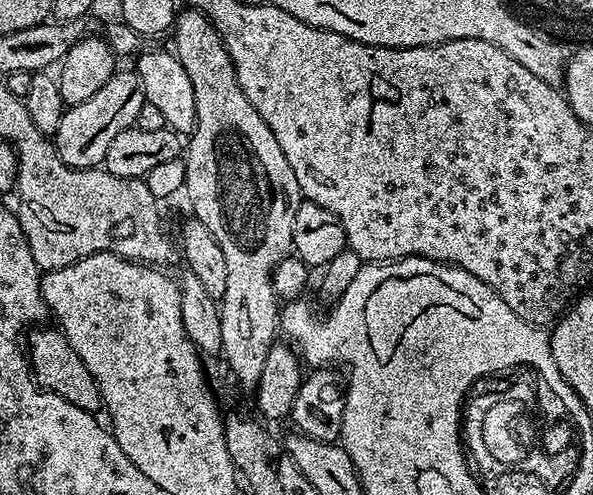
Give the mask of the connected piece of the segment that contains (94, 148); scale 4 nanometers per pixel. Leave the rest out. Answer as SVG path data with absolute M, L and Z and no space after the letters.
M114 70L113 76L95 93L95 97L87 97L87 101L74 103L66 110L59 121L59 129L55 136L55 150L68 167L93 169L104 164L107 148L119 133L134 126L139 117L139 109L145 104L145 90L136 70Z

